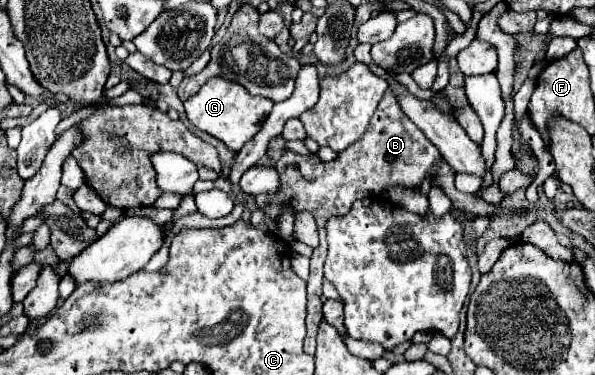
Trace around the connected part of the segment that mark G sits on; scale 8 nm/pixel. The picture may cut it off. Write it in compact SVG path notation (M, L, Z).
M214 77L190 101L184 101L186 117L190 119L190 123L210 133L212 137L220 139L232 151L240 151L242 145L260 131L262 119L266 119L266 115L272 111L272 105L274 105L274 101L266 97L254 97L250 93L248 93L248 103L242 103L240 89L242 87L238 83L230 83L226 79Z

